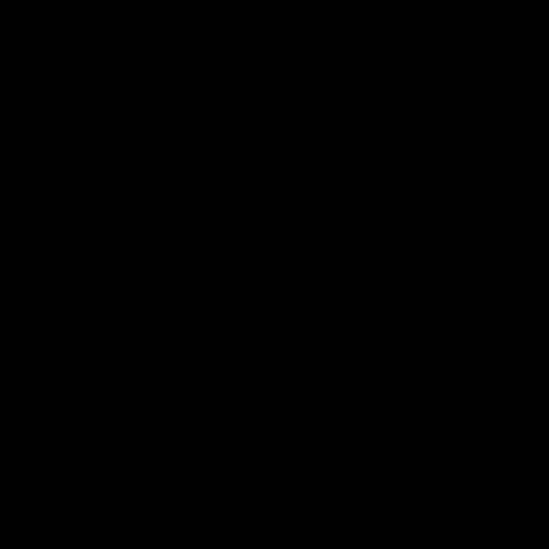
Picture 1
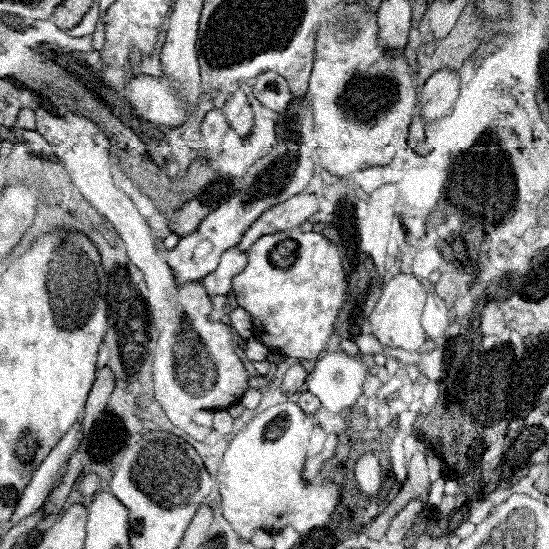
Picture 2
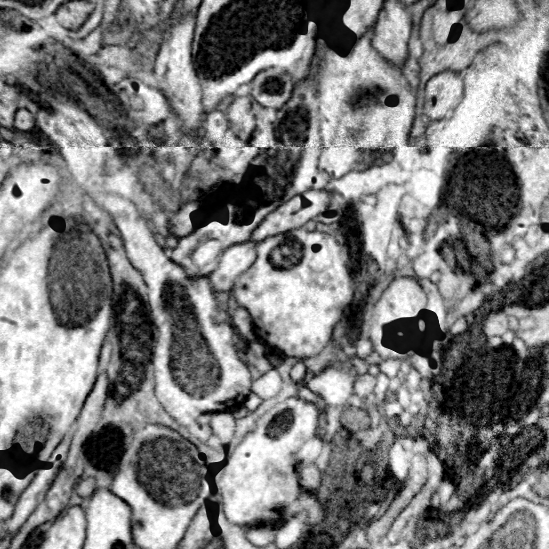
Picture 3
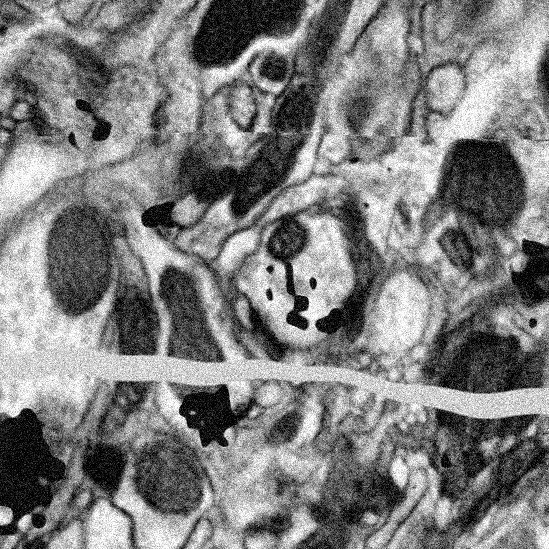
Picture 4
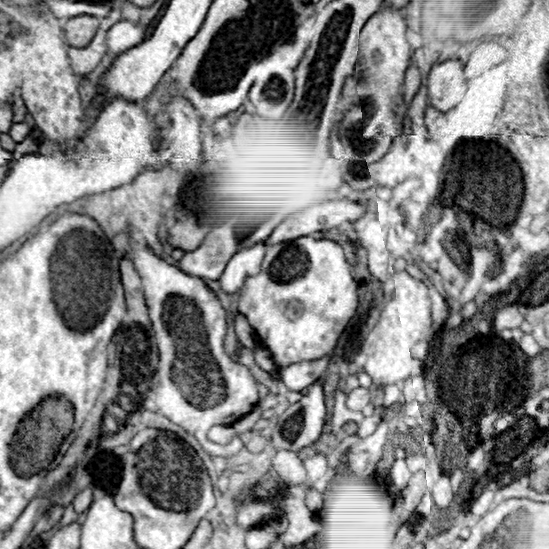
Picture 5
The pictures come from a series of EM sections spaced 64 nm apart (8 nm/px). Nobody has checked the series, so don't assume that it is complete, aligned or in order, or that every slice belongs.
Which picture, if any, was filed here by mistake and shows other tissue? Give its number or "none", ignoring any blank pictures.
none

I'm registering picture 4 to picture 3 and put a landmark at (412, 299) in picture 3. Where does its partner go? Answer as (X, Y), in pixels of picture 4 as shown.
(412, 289)

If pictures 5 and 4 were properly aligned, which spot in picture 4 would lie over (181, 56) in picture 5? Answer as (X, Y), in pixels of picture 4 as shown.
(180, 27)

